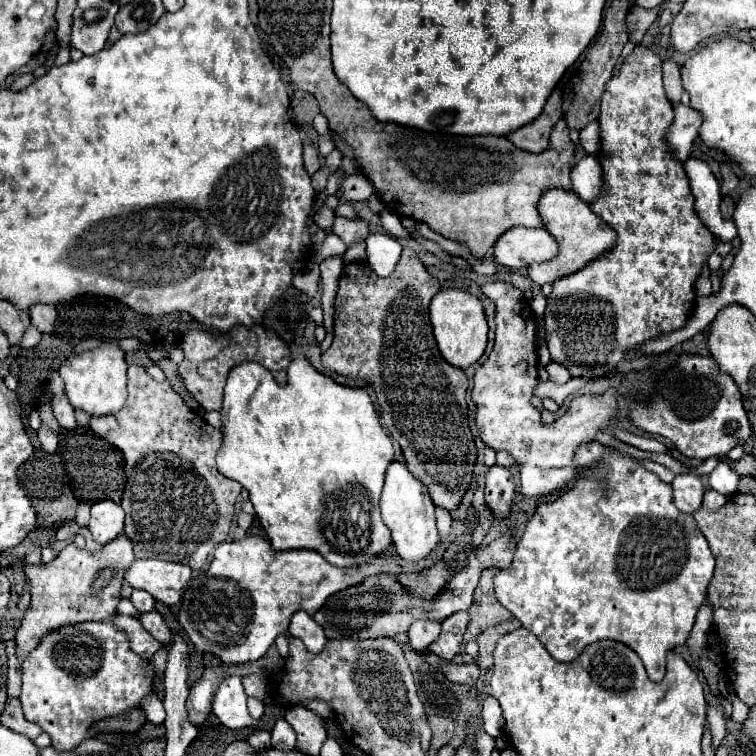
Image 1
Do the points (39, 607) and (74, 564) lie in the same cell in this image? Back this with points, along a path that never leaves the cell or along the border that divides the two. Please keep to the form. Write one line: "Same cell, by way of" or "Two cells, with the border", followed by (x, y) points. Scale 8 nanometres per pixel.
Same cell, by way of (57, 587), (70, 564)

